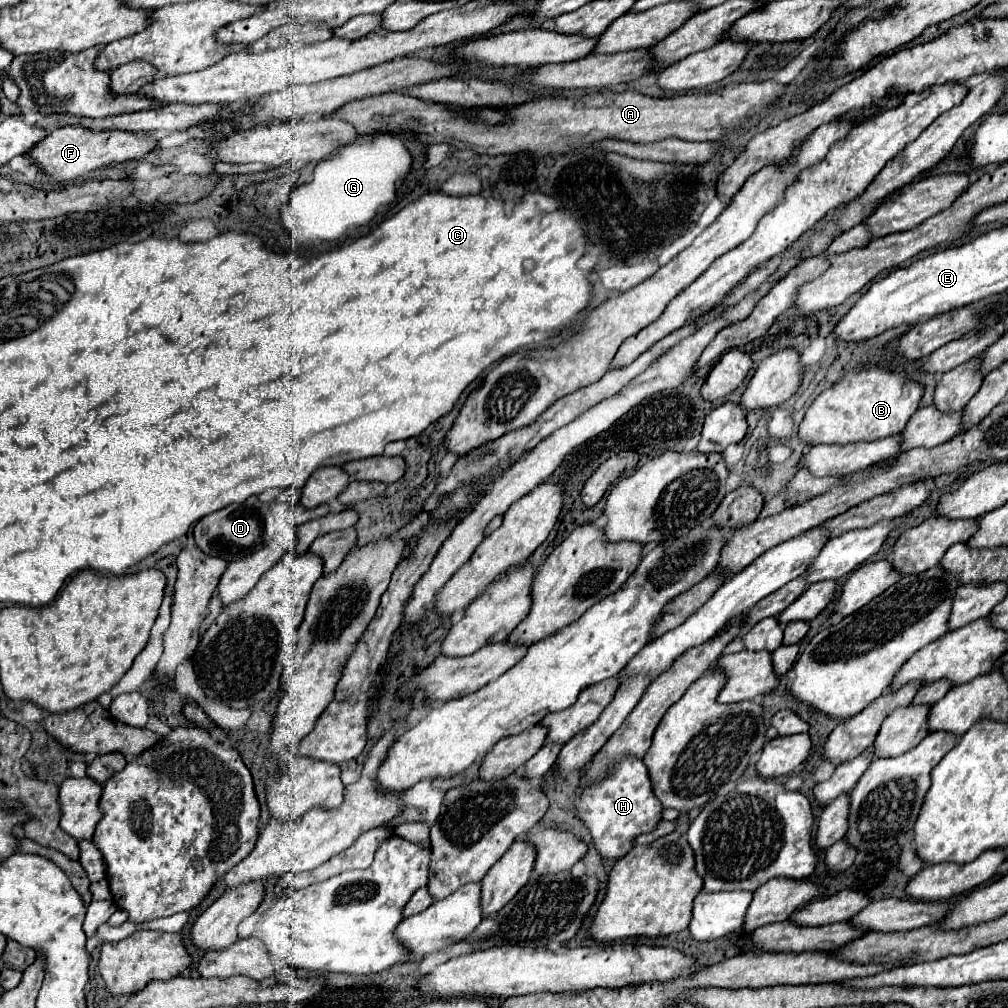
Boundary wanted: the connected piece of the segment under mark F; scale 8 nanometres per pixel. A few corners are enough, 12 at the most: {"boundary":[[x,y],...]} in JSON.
{"boundary":[[62,126],[28,154],[56,180],[140,160],[152,136]]}

